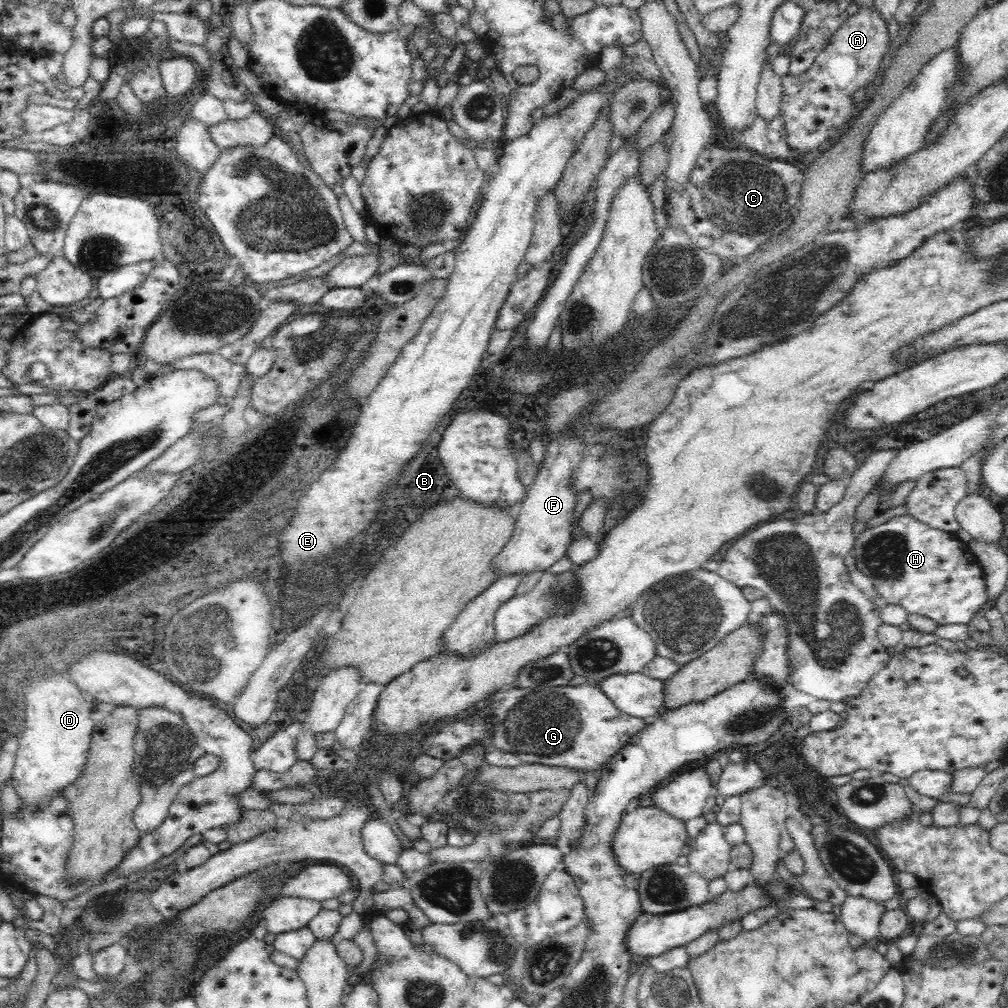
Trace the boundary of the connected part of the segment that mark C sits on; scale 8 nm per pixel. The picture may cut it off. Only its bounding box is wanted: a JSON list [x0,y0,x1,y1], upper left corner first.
[671,140,804,262]

